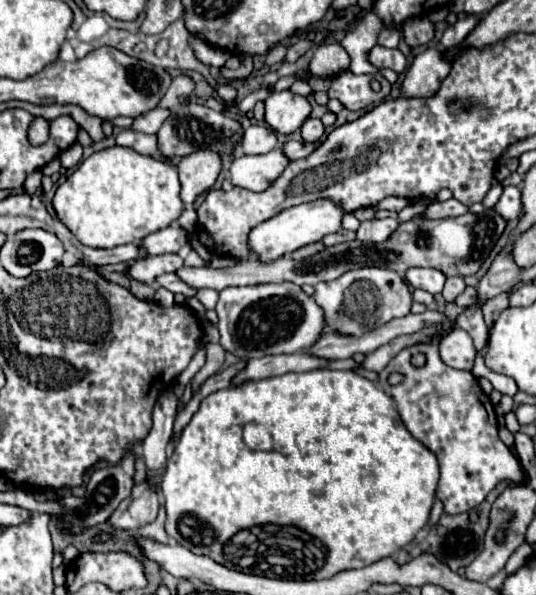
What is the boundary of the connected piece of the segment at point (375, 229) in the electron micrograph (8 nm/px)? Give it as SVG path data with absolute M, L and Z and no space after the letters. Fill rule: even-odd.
M391 217L363 221L357 229L357 239L365 243L381 243L385 241L385 237L389 237L389 233L393 233L393 229L397 229L397 225L397 219Z

